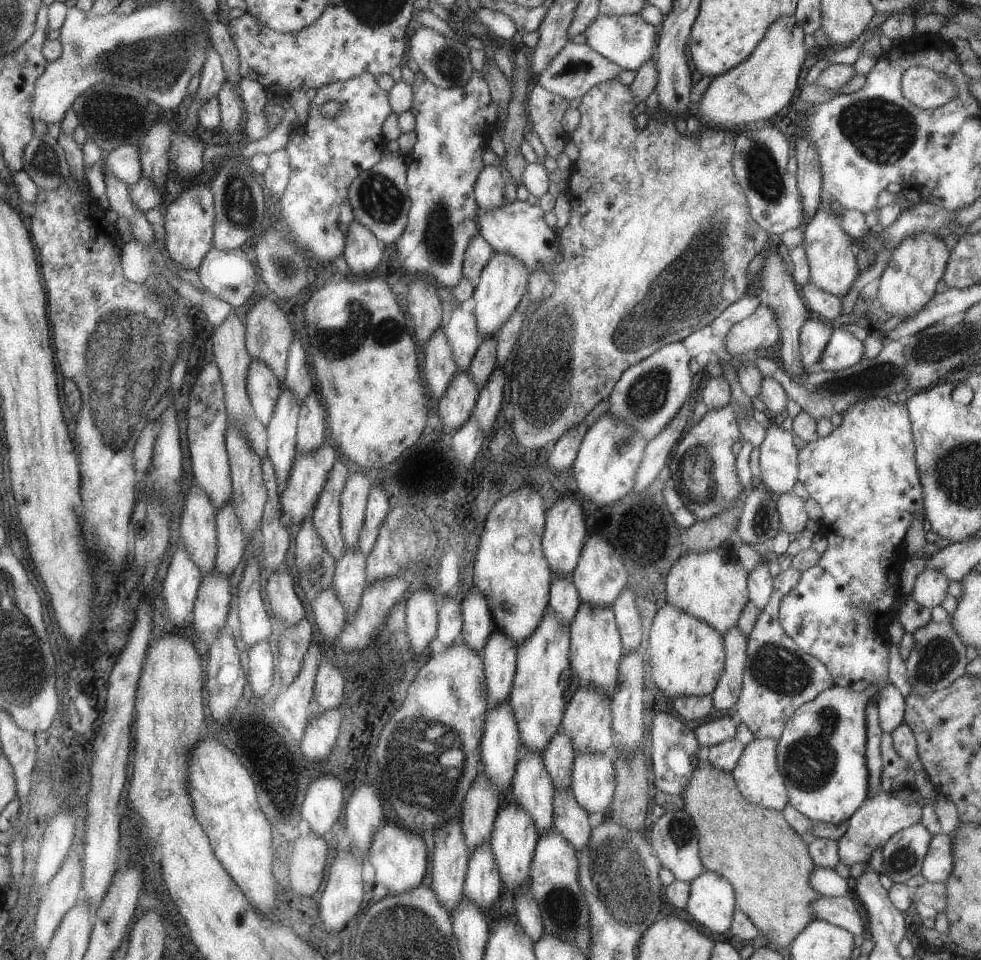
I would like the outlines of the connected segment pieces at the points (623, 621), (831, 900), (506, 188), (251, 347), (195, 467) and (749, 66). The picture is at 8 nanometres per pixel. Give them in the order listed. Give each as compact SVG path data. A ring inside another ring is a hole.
M627 586L623 587L610 607L613 610L623 651L639 650L641 620L633 592Z
M819 895L808 904L808 909L810 915L815 919L844 928L857 938L863 934L860 916L857 914L857 902L852 896L824 897Z
M504 163L498 166L485 165L473 185L476 205L483 210L505 206L516 199L516 185Z
M259 297L247 309L243 323L245 327L245 346L250 358L264 362L281 383L286 373L287 351L293 336L291 326L285 320L285 312L279 308L278 302L273 302L266 297Z
M214 362L205 364L198 372L187 398L186 409L187 450L195 484L204 490L216 510L232 496L230 466L225 448L225 427L228 412L224 401L224 390L218 366Z
M795 16L779 17L770 22L759 42L744 61L739 62L727 72L712 78L706 92L694 107L694 116L703 125L731 131L738 131L740 128L751 127L771 120L771 117L791 100L793 90L797 88L801 64L803 64L805 54L808 51L803 43L803 35L802 26L796 21Z

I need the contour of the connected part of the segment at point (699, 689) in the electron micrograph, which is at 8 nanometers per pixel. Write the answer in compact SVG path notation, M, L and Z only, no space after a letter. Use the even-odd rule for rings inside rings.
M663 603L658 606L648 636L646 653L650 656L650 680L668 698L710 695L724 667L722 634L704 620Z

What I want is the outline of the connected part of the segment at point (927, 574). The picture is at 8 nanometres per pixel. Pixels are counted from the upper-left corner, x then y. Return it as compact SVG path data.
M924 568L914 579L910 597L921 606L931 609L947 595L947 580L943 574Z

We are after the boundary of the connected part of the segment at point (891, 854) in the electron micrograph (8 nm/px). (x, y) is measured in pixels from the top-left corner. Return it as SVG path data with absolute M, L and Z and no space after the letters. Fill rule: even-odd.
M920 822L901 829L900 832L890 836L882 844L882 863L878 870L879 874L887 876L892 883L905 883L912 876L917 876L922 867L923 857L927 854L927 847L931 837Z

